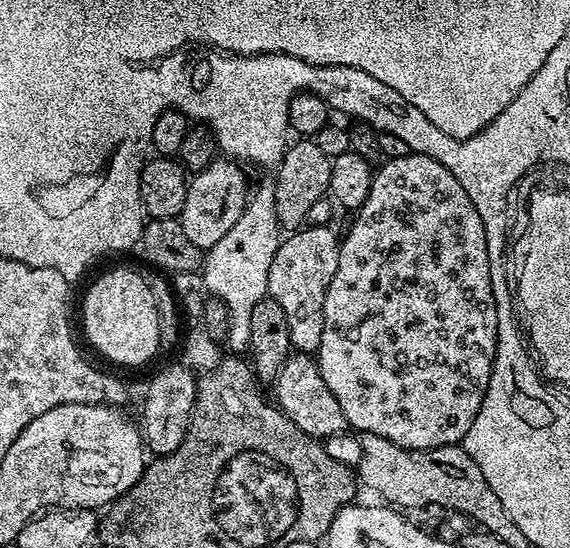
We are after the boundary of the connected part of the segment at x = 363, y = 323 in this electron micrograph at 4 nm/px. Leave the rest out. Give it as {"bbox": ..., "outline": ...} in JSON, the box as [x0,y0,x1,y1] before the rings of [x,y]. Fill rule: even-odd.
{"bbox":[315,153,497,449],"outline":[[[408,153],[402,157],[390,157],[380,162],[373,174],[371,191],[367,199],[356,210],[353,226],[349,234],[340,238],[339,267],[335,267],[335,279],[327,287],[327,299],[323,303],[323,339],[319,343],[315,360],[321,368],[323,383],[331,387],[331,395],[339,399],[339,407],[345,416],[345,424],[358,434],[383,435],[404,449],[434,449],[444,445],[460,445],[479,415],[479,407],[485,398],[489,380],[493,374],[493,364],[497,354],[497,317],[495,279],[489,270],[487,235],[479,211],[467,199],[467,191],[459,184],[459,179],[435,159],[418,153]]]}

